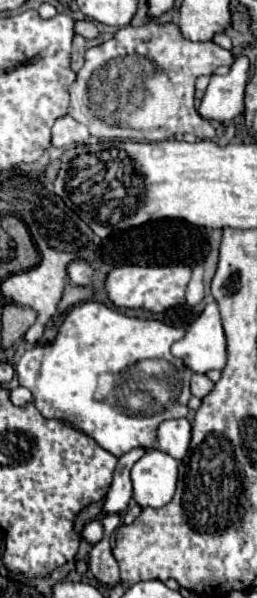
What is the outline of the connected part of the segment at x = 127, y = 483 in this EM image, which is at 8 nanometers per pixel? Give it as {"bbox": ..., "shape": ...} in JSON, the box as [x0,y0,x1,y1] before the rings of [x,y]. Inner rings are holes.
{"bbox":[102,448,146,512],"shape":[[[134,448],[128,454],[118,458],[118,466],[114,472],[112,486],[106,494],[106,502],[102,512],[124,512],[132,500],[132,480],[130,480],[130,470],[132,466],[146,454],[146,448]]]}

